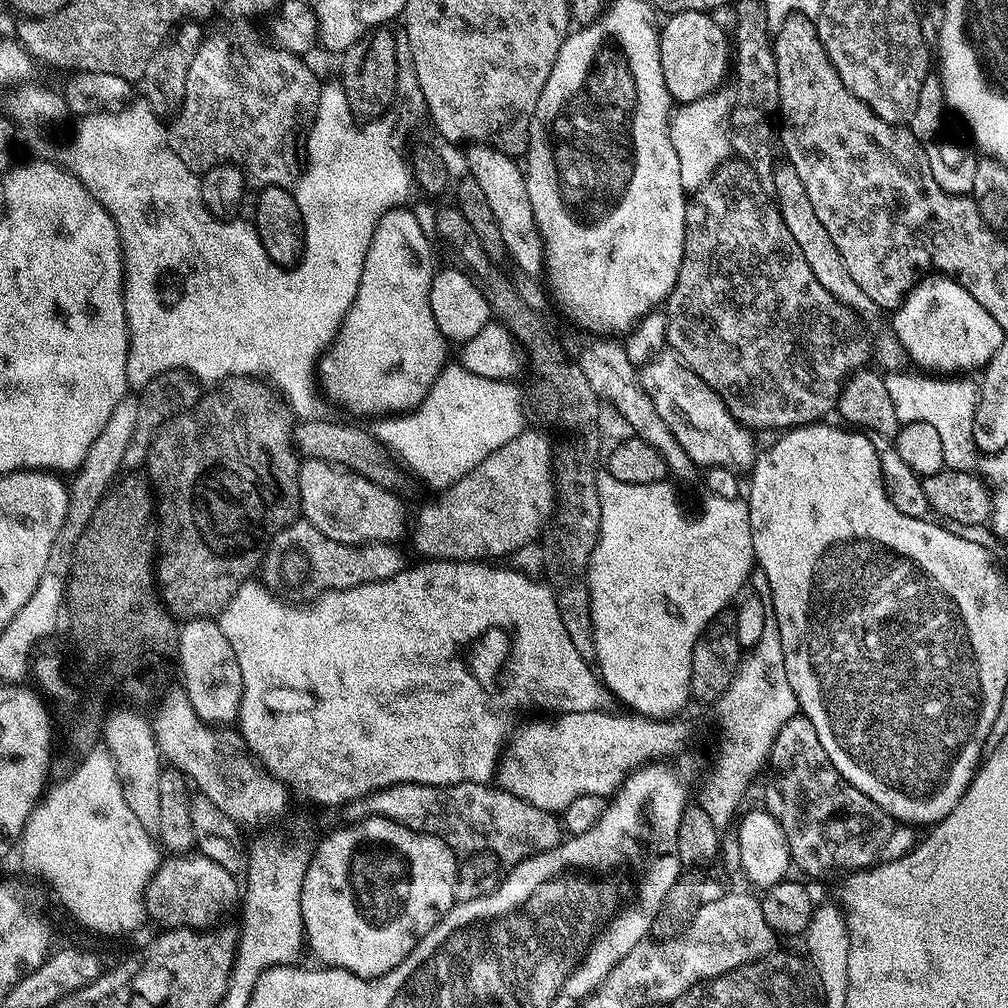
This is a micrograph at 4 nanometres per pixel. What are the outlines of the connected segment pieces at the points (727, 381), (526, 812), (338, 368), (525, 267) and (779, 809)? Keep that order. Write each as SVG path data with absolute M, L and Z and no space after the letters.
M729 158L721 164L720 169L694 193L696 200L687 201L686 222L684 223L684 261L678 270L676 285L668 295L666 307L663 309L666 326L667 347L671 348L686 367L693 372L720 396L721 402L728 407L728 413L740 423L742 428L757 430L756 428L780 428L791 430L805 424L814 424L825 419L828 411L837 407L840 390L844 381L861 367L860 364L870 356L870 344L860 333L857 317L849 312L844 305L839 304L832 295L814 278L814 270L806 266L806 258L802 258L802 250L798 250L798 242L790 238L790 230L782 222L776 204L764 193L761 177L757 176L743 160Z
M491 783L451 784L445 788L429 784L395 784L343 805L342 812L348 822L384 817L406 826L411 832L437 836L456 854L491 852L504 866L518 864L540 852L557 848L562 839L561 823L557 817L556 820L552 817L555 815L551 811L530 806L525 800L519 800Z
M404 206L389 207L378 222L364 259L362 278L358 282L358 294L352 309L346 314L340 332L328 351L320 357L318 365L318 380L323 391L325 388L346 407L377 408L380 414L413 410L426 398L432 383L442 371L449 345L430 314L430 286L434 275L432 243L422 226L418 226L415 211L408 209L407 212Z
M477 145L469 149L466 155L471 179L476 180L478 186L482 186L482 191L486 193L490 211L498 222L498 230L502 230L502 242L506 242L510 260L517 264L517 269L521 273L530 277L539 277L546 268L544 239L540 236L538 222L530 206L530 194L526 194L523 167L513 157L487 145Z
M797 714L786 722L786 726L782 726L782 730L778 730L778 738L774 738L772 747L770 768L771 764L772 773L764 788L763 807L782 826L793 865L797 869L800 867L808 876L832 876L835 872L851 874L867 869L875 861L872 859L883 853L890 834L898 826L897 821L882 810L878 802L866 798L862 790L838 774L834 762L830 762L826 750L822 750L822 742L818 742L818 730L814 730L814 722L810 722L810 718Z

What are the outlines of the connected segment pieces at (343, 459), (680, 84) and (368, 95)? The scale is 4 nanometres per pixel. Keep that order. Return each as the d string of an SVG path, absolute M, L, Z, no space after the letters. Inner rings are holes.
M319 419L305 420L291 429L290 444L304 460L321 460L333 468L356 472L389 490L397 487L395 474L384 465L385 449L369 431L366 433L358 428L347 428L344 424L331 424L328 420Z
M674 12L668 20L659 25L660 61L662 62L662 78L666 82L666 90L676 104L694 102L703 96L709 96L721 87L724 75L730 72L730 36L724 33L722 25L716 21L715 15L706 12Z
M388 26L369 28L362 38L358 38L358 42L343 53L338 83L346 90L346 98L357 117L378 115L398 96L398 36L396 40L390 29Z

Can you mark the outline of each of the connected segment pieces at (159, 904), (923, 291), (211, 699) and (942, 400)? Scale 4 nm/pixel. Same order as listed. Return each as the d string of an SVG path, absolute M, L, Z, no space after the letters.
M172 854L161 859L156 873L144 891L144 914L164 930L173 928L195 928L204 930L213 923L212 920L232 899L237 899L237 877L222 870L218 862L199 854Z
M943 274L917 280L891 316L891 331L902 342L907 359L924 368L937 368L940 374L968 374L971 368L983 369L1006 339L1002 326L986 314L974 294Z
M215 619L189 620L180 628L178 676L184 679L184 692L196 717L207 726L232 726L237 723L244 687L242 670L232 649L229 633Z
M899 372L884 376L886 390L890 390L890 402L894 402L894 414L901 424L930 422L940 439L945 465L954 472L966 472L973 466L972 455L977 455L976 443L972 441L972 423L976 409L977 385L968 378L936 378L906 376Z

